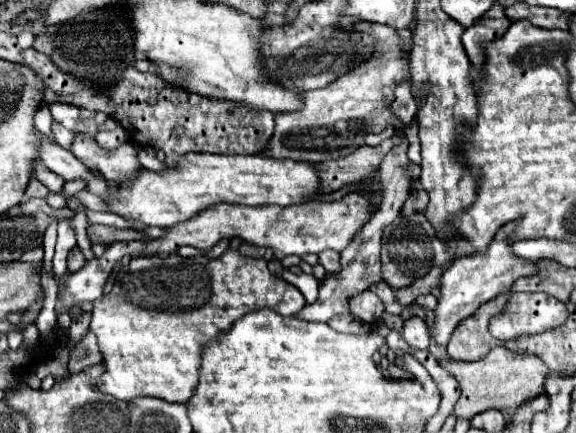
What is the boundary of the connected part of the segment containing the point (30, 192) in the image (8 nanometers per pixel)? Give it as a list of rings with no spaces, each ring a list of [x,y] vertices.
[[[35,178],[29,180],[27,190],[25,190],[25,200],[29,200],[29,198],[45,198],[47,194],[49,194],[49,190],[39,180],[35,180]]]

